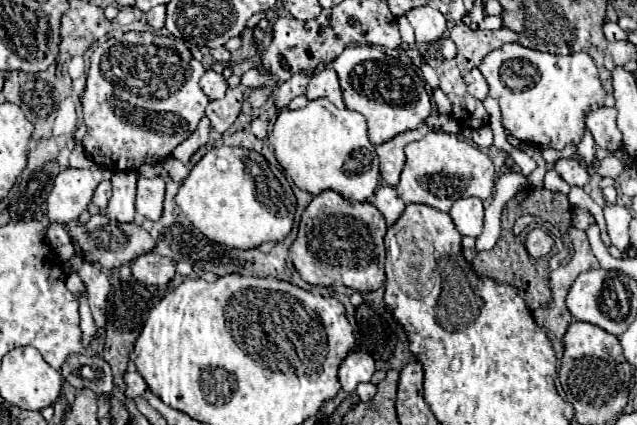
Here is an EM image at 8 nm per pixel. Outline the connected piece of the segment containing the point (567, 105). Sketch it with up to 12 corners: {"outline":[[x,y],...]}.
{"outline":[[509,43],[479,65],[519,141],[579,143],[601,107],[587,53]]}

